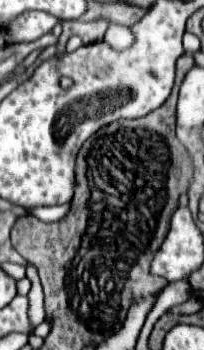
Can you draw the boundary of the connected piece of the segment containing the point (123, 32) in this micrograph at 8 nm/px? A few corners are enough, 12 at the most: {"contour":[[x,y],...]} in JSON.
{"contour":[[111,26],[105,40],[115,48],[127,48],[133,36],[127,26]]}

